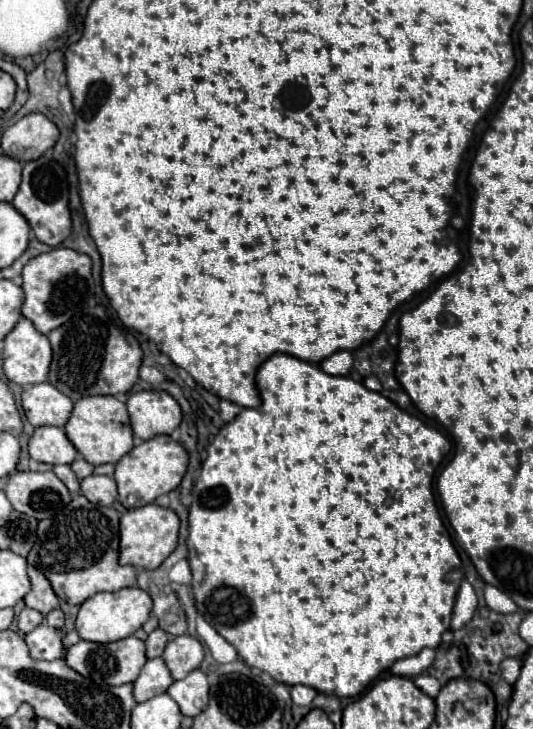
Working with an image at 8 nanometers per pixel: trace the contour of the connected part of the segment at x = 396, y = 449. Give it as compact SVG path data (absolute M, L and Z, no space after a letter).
M275 354L271 356L267 362L263 362L263 366L259 368L257 372L257 388L261 392L261 398L263 398L263 404L259 408L243 408L243 412L229 424L223 426L223 430L215 436L215 440L209 444L207 448L207 458L203 462L203 468L201 468L201 476L197 480L197 484L193 486L193 502L191 502L191 512L189 512L189 538L187 538L187 548L189 548L189 564L191 564L191 574L193 574L193 598L195 598L195 604L197 604L197 610L205 616L205 620L227 640L231 642L239 656L253 668L259 668L263 672L267 672L271 678L275 678L277 682L283 682L283 684L289 684L289 686L295 686L295 684L305 684L305 686L311 686L315 688L317 692L323 692L323 694L329 694L329 696L337 696L337 698L347 697L358 697L367 692L373 682L379 678L381 672L389 670L393 666L395 660L401 660L401 658L407 658L407 656L413 656L413 654L419 654L423 648L437 648L439 642L441 642L441 636L445 630L449 630L449 624L451 624L451 614L453 614L453 604L455 604L455 596L457 596L457 590L459 590L459 584L461 584L461 578L463 578L463 572L461 572L461 560L457 556L457 550L455 546L451 544L451 538L449 538L449 532L445 534L445 526L441 522L441 516L437 512L437 506L435 506L435 500L433 500L433 490L431 490L431 484L433 484L433 474L435 474L435 466L441 464L443 460L443 452L441 450L449 450L451 444L449 440L435 428L427 426L425 422L421 422L419 418L407 414L405 410L401 410L397 404L393 406L391 400L387 400L385 396L381 396L379 392L373 392L373 390L367 390L361 382L355 382L351 378L345 378L345 376L329 376L325 374L319 366L315 364L309 364L309 362L303 362L299 358L291 358L291 356L285 356L285 354Z

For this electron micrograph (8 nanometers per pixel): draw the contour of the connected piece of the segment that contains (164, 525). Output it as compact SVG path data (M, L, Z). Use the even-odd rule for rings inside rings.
M147 504L141 508L131 508L121 516L121 546L119 546L119 562L131 564L135 568L155 570L161 562L175 550L179 540L179 516L171 508L163 508L159 504Z

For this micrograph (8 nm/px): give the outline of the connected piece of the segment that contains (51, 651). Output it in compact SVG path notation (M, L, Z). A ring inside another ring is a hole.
M43 622L25 636L25 642L33 658L57 660L57 658L65 658L67 654L67 646L63 644L63 638L65 638L65 630L51 628L47 626L47 622Z

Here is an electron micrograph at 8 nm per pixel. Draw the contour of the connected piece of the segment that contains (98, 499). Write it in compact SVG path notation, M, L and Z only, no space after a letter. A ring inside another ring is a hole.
M87 476L81 480L81 490L89 502L99 506L111 506L117 500L117 484L111 476Z

